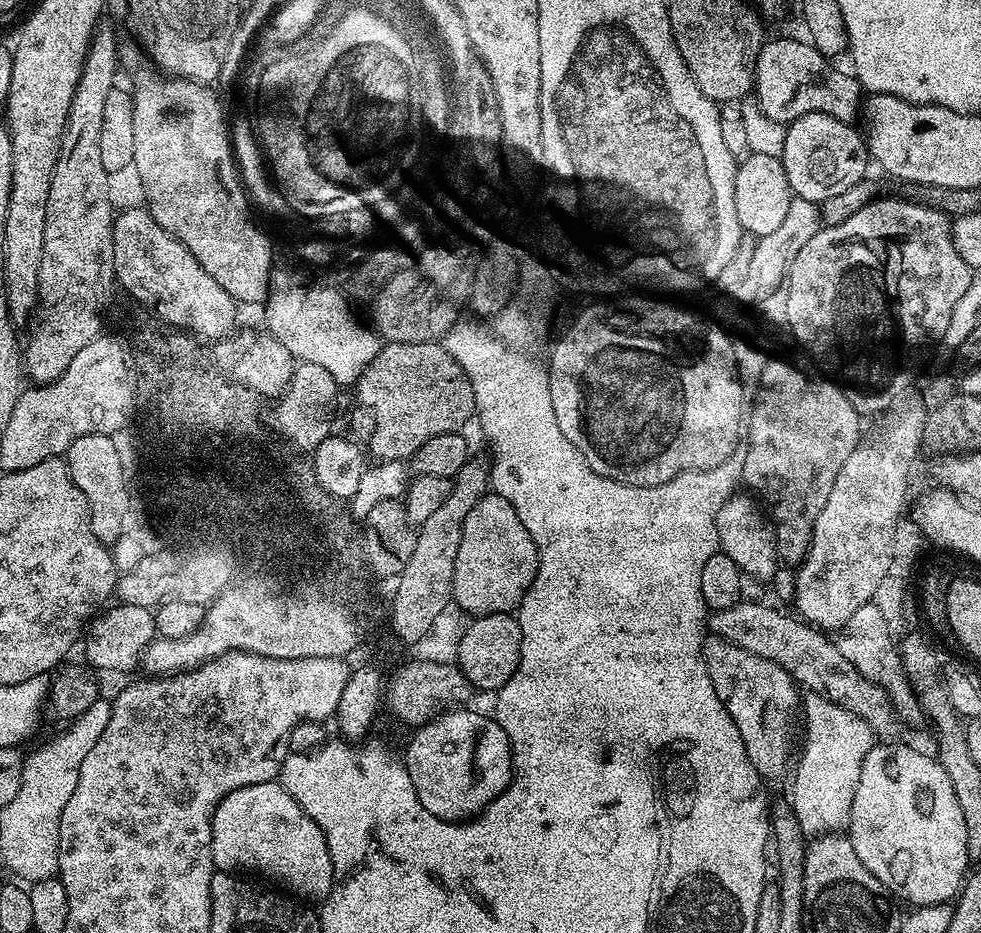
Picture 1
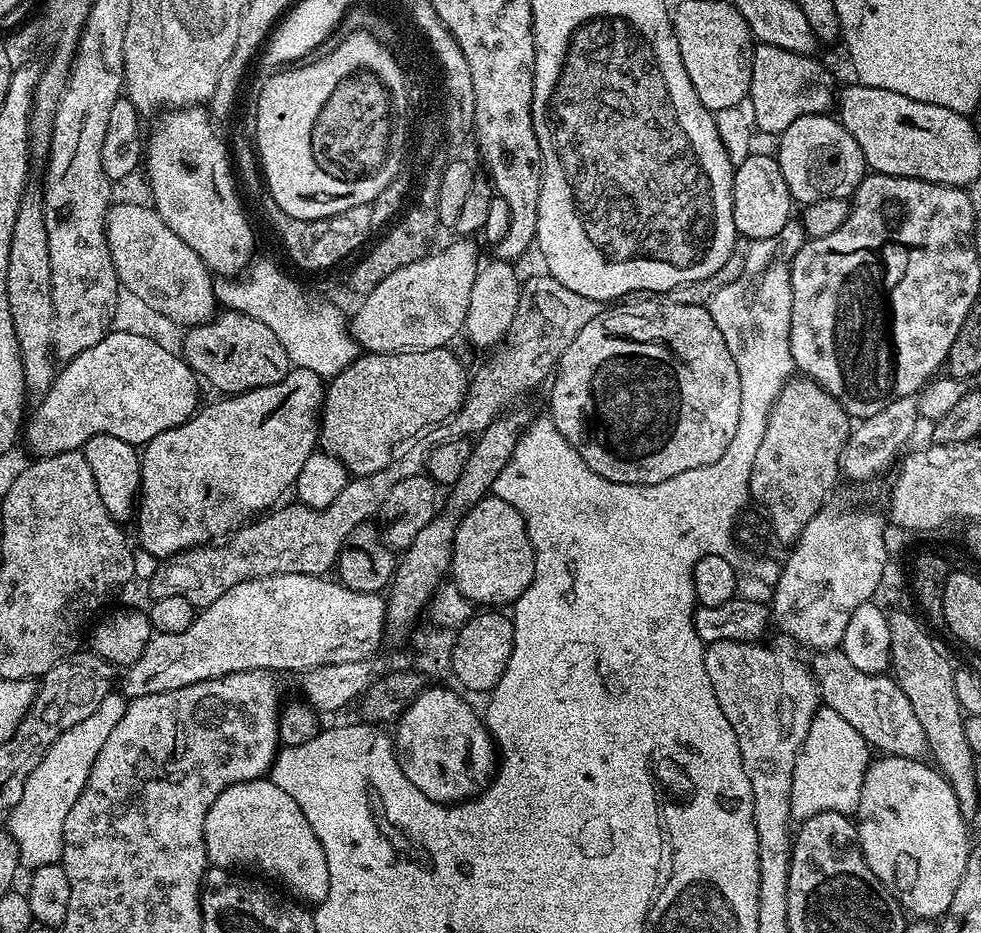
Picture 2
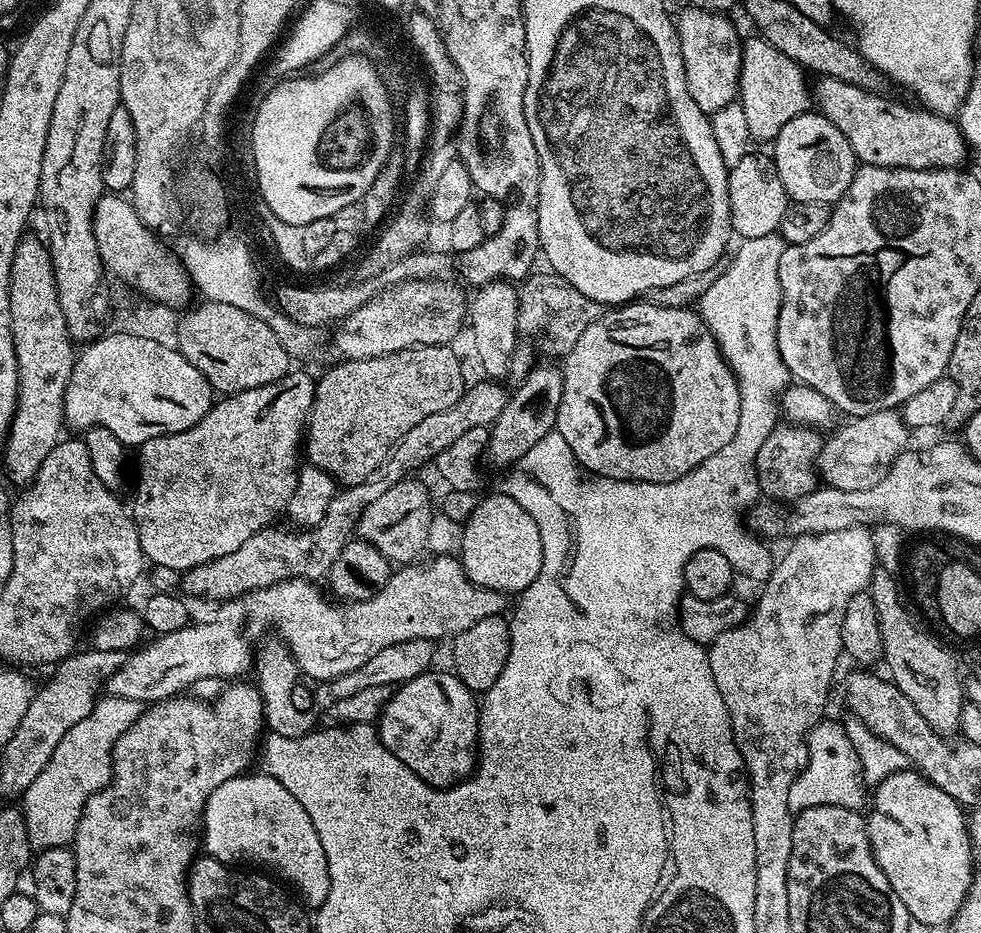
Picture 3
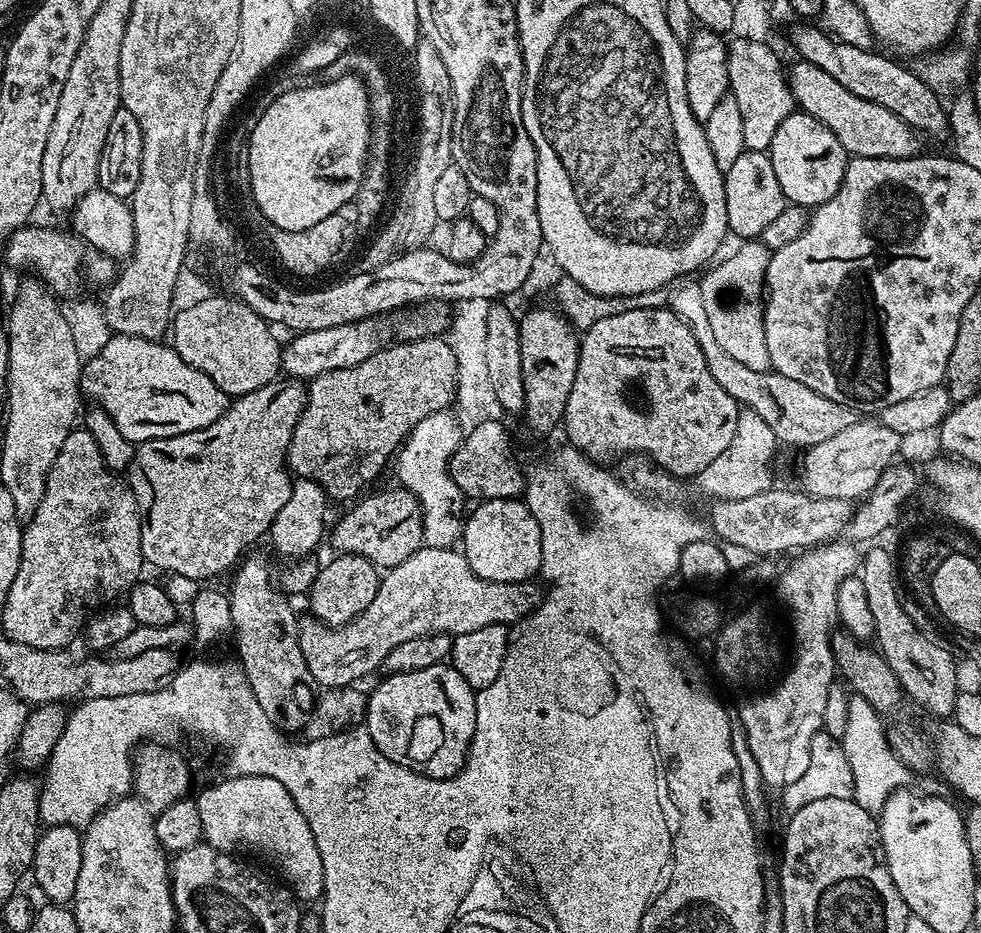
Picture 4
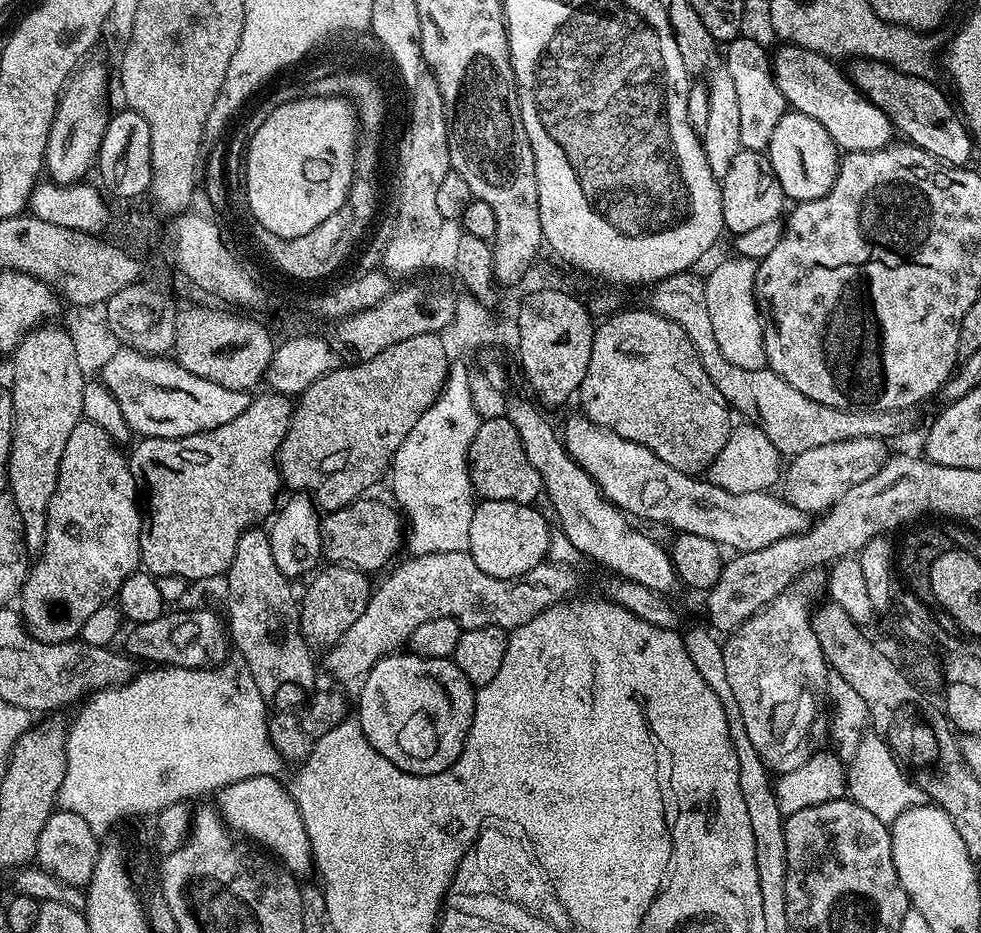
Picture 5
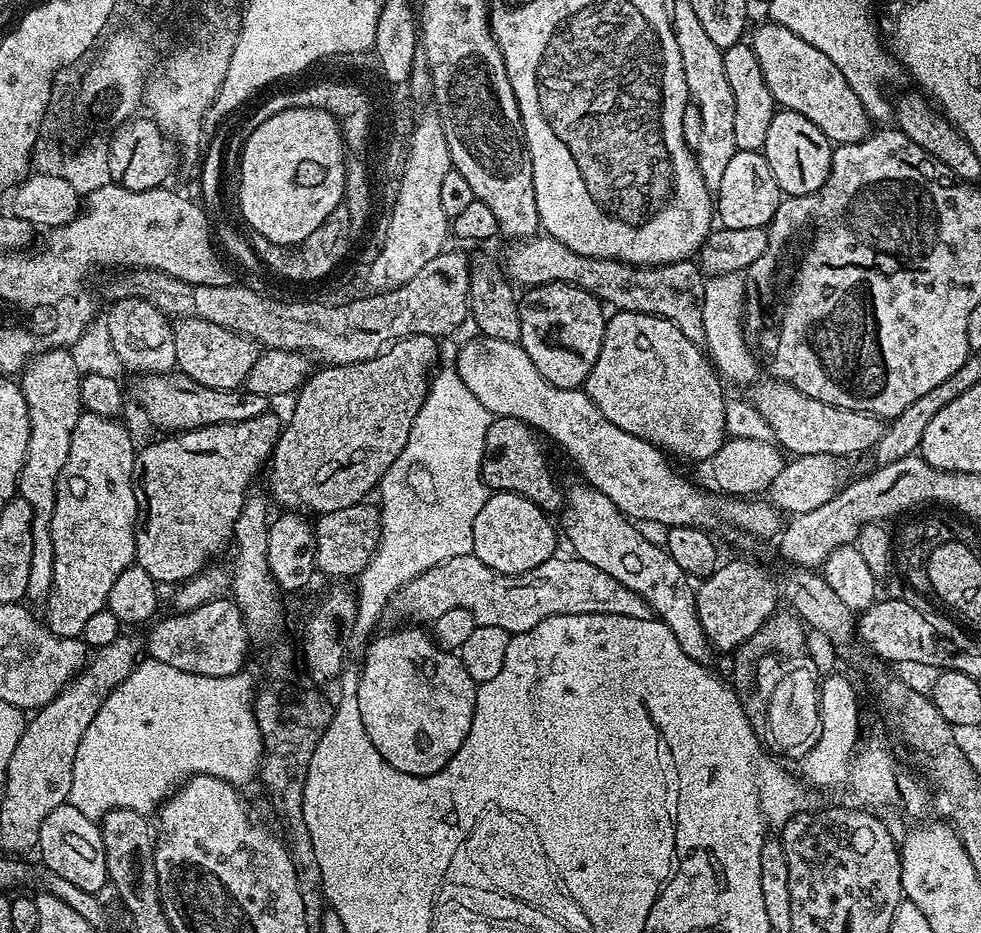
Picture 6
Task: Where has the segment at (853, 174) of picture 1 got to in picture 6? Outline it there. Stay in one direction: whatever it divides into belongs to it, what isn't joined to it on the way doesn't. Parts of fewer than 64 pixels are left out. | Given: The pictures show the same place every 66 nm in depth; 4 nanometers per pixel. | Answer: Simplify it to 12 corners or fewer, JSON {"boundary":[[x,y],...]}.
{"boundary":[[777,111],[762,149],[784,196],[826,182],[831,140]]}

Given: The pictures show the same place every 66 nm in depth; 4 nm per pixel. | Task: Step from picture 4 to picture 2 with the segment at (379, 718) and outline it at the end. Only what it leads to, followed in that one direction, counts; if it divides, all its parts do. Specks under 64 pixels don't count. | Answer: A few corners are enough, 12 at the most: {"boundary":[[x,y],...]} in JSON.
{"boundary":[[455,687],[394,724],[402,774],[435,804],[488,787],[498,749]]}

